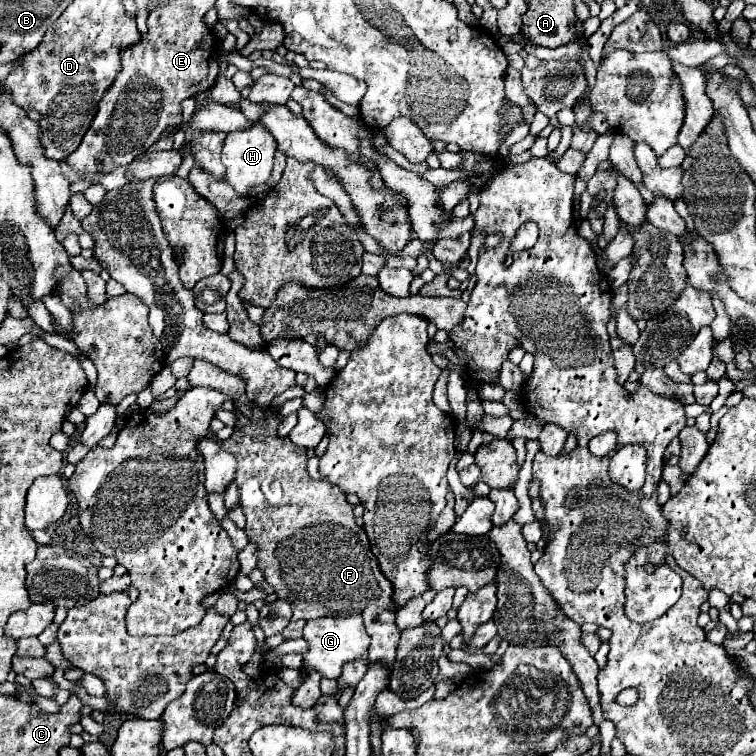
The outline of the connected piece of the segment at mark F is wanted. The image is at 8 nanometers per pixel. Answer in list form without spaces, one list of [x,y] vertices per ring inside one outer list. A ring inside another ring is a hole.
[[[199,358],[193,360],[193,368],[187,378],[193,386],[211,386],[215,390],[225,390],[225,394],[233,394],[235,398],[235,432],[221,446],[237,460],[235,482],[239,486],[239,502],[243,514],[247,516],[245,532],[259,546],[259,570],[263,572],[265,580],[275,588],[275,594],[281,600],[287,600],[293,606],[293,620],[359,614],[365,622],[367,634],[371,636],[369,662],[381,662],[391,672],[399,642],[399,628],[395,624],[397,610],[393,604],[393,584],[381,572],[379,562],[371,552],[369,538],[365,530],[357,526],[353,506],[349,506],[345,494],[337,486],[329,482],[317,482],[307,474],[307,450],[297,448],[289,438],[277,436],[277,426],[281,422],[279,412],[253,406],[243,394],[245,382],[241,378]]]

